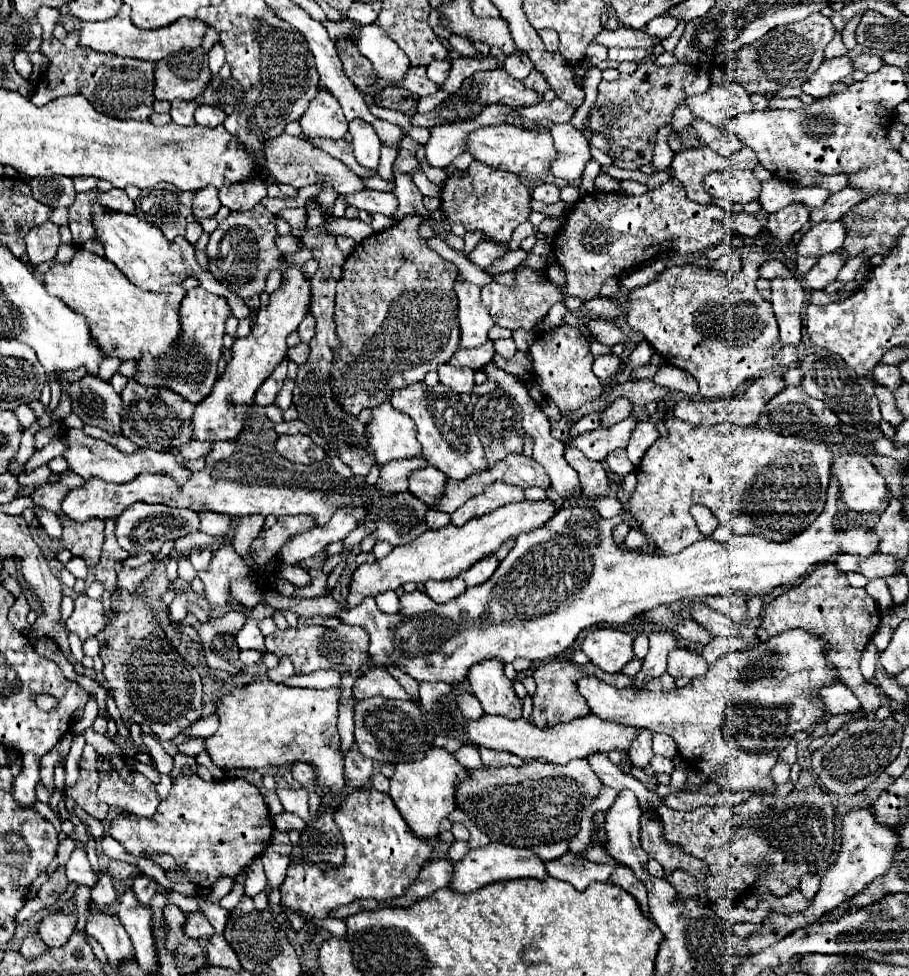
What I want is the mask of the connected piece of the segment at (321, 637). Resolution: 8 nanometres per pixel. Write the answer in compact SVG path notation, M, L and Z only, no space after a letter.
M340 623L334 629L328 627L302 627L302 629L286 629L286 631L274 631L264 639L266 651L276 653L278 657L290 657L294 667L302 673L312 673L316 669L336 669L340 673L358 673L368 657L368 633L364 627Z

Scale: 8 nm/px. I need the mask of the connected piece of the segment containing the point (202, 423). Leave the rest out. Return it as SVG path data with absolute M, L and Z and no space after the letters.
M292 265L284 273L280 289L270 295L268 307L258 309L256 325L252 327L250 335L234 341L230 349L232 361L226 365L224 373L216 381L208 399L196 405L196 411L192 415L192 439L210 441L210 443L236 439L236 435L244 427L246 409L254 405L254 395L258 387L270 377L274 367L284 359L288 351L286 337L298 329L300 321L306 317L308 305L310 305L310 281L302 275L300 267Z

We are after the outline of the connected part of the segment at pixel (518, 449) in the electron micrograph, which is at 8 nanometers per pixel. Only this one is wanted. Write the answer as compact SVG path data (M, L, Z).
M494 391L488 393L484 397L478 399L478 403L474 405L474 413L472 413L472 421L476 423L476 433L482 441L486 459L490 465L498 463L500 459L504 459L504 455L510 453L522 453L524 447L524 429L520 423L522 415L520 415L520 407L516 407L516 401L504 393L504 391Z

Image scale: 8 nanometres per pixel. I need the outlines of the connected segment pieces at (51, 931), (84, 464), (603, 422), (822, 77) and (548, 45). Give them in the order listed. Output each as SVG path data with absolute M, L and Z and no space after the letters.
M48 913L38 925L38 935L48 947L62 947L74 933L74 925L76 917L72 915Z
M64 429L62 439L68 445L68 449L62 457L68 461L70 471L80 475L82 479L98 477L98 479L104 479L108 483L128 483L128 481L136 479L140 473L168 473L174 477L174 481L178 481L182 485L190 477L190 471L180 467L176 463L176 457L170 453L152 451L152 449L138 449L136 453L126 455L126 453L118 451L116 447L104 443L102 439L94 439L90 435L86 435L82 429Z
M618 399L600 415L600 427L612 427L614 423L626 419L632 411L632 403L628 399Z
M846 55L834 57L834 59L824 59L822 65L818 67L818 71L812 75L812 79L808 79L802 85L802 91L812 97L824 97L824 95L832 93L834 83L842 83L848 75L852 75L852 71L854 71L852 59Z
M540 29L538 35L547 51L554 53L558 51L559 37L558 34L552 29Z

